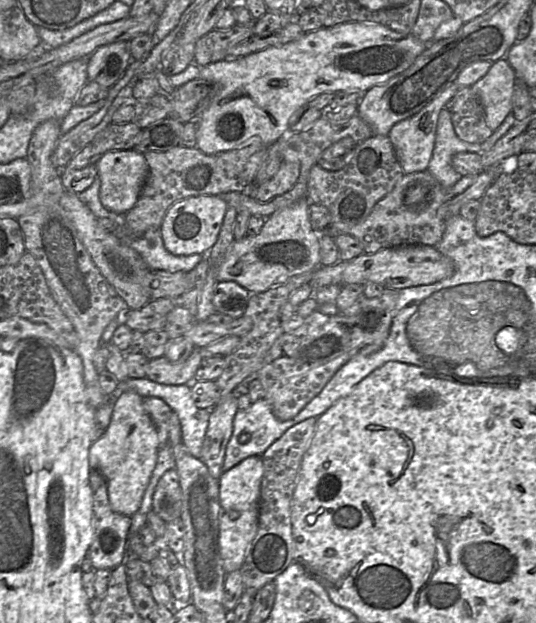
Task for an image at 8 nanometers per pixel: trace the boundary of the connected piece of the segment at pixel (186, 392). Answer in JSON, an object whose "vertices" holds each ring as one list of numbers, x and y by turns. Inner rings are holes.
{"vertices":[[127,378,119,382,112,393,114,403,126,391,134,391,145,397,157,397,164,400,178,415,182,443,195,458,201,458,201,450,209,425,210,410,198,408,193,400,188,384,165,385,144,378]]}

